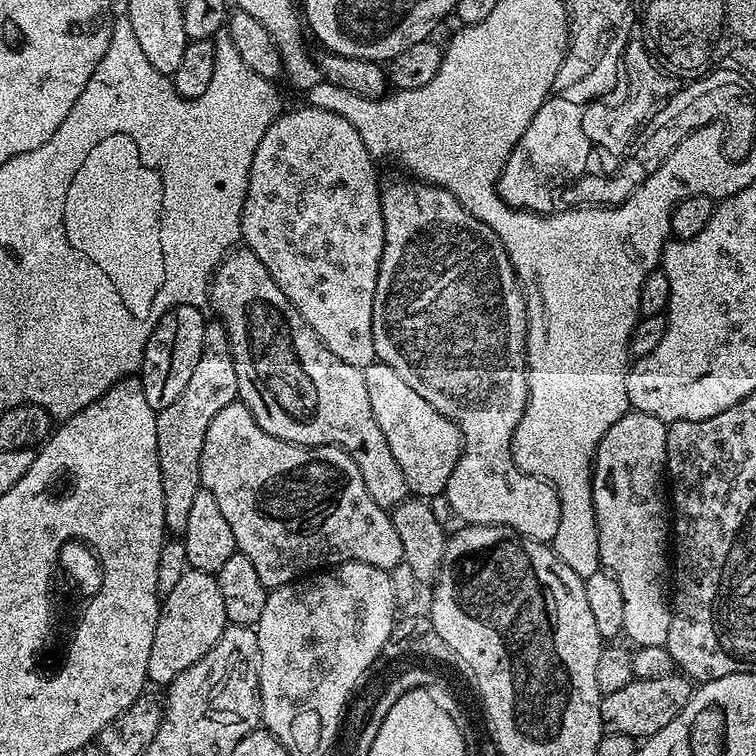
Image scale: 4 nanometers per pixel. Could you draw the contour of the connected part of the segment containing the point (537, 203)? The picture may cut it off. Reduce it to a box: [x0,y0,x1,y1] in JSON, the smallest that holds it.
[496,96,580,214]

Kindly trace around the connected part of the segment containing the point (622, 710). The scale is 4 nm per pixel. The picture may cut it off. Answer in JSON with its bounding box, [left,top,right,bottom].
[600,674,693,738]

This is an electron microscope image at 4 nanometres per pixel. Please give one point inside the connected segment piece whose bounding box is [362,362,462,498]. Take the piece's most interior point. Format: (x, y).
(427, 445)

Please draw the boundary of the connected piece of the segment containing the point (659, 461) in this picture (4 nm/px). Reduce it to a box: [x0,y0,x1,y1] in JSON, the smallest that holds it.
[592,410,670,645]

